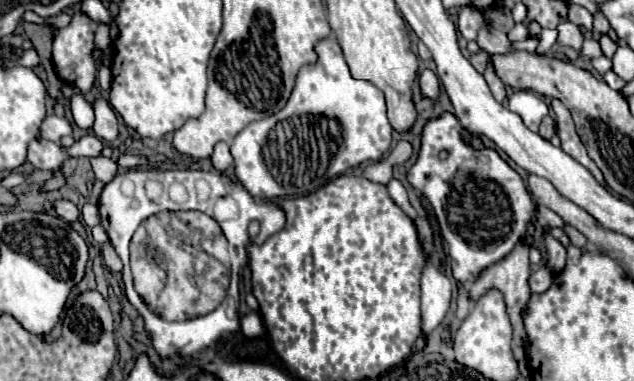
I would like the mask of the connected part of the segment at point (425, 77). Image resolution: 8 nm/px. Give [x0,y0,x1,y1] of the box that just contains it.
[419,70,439,102]

